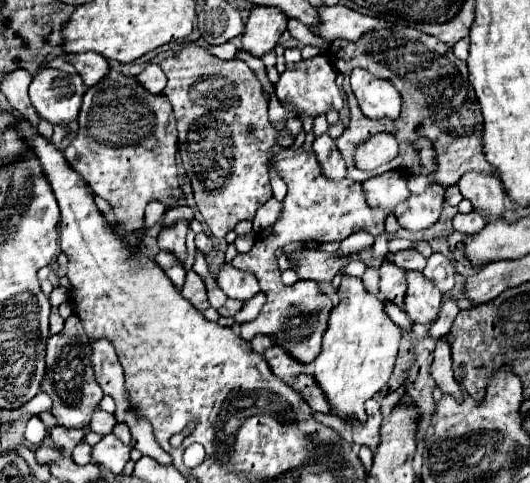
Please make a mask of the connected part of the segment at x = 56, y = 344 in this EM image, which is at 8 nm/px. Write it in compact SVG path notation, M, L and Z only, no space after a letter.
M71 315L65 319L65 325L59 333L51 335L47 339L47 353L45 363L47 371L41 381L41 391L45 391L53 399L51 413L57 419L57 425L61 427L83 427L91 419L93 407L101 401L103 391L95 381L93 369L91 369L91 341L85 335L85 329L81 327L81 319Z

